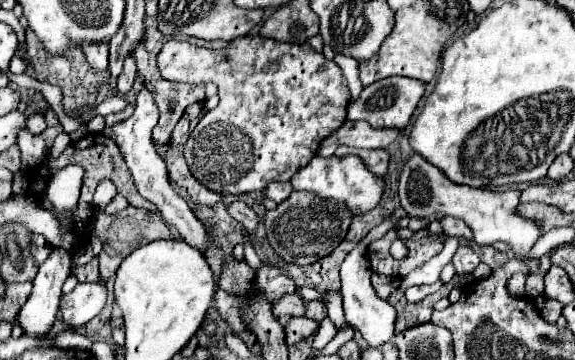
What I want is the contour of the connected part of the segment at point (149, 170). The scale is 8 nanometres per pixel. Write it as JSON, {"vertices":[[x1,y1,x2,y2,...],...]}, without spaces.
{"vertices":[[141,89,139,91,139,99,135,103,135,113,127,119,121,121,117,125,113,125,111,129,105,129,105,133,109,137,113,137,113,141,119,141,119,147,123,149,123,157,127,161,127,167,135,179,137,191,151,203,157,205,157,211,161,213,163,221,167,221,167,225,177,227,179,235,183,237,183,241,187,241,189,245,195,245,199,251,205,251,207,247,207,239,205,239,205,229,201,225,201,221,193,215,189,203,175,191,175,187,171,187,167,171,165,171,165,163,161,159,161,155,155,149,155,143,151,139,151,131,157,125,159,119,159,111,155,105,155,97,149,89]]}

